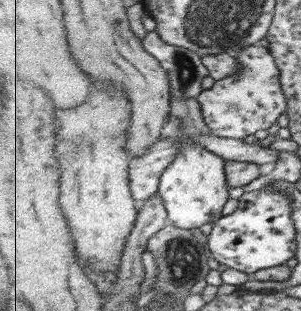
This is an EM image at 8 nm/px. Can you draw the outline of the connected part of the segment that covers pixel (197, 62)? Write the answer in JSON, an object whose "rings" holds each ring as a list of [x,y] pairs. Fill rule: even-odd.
{"rings":[[[159,31],[147,32],[142,42],[168,71],[172,82],[172,96],[183,99],[200,96],[203,92],[201,82],[205,76],[210,76],[201,55],[165,42]]]}

